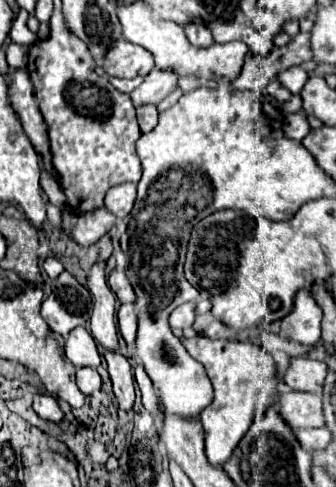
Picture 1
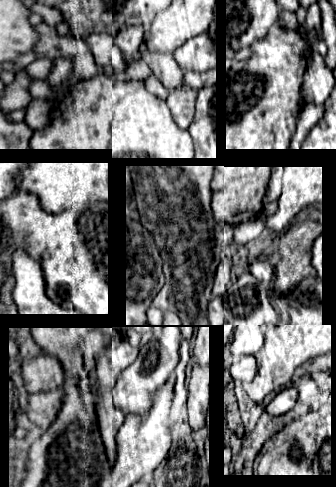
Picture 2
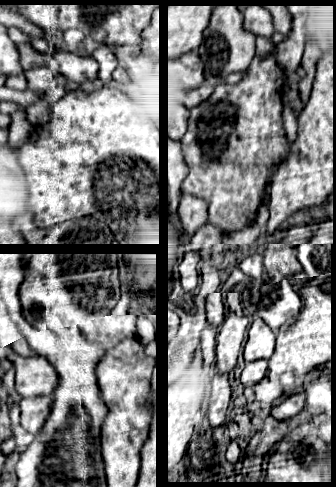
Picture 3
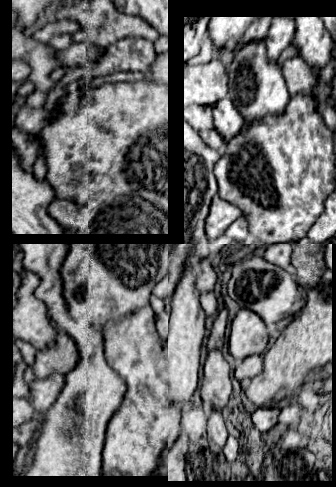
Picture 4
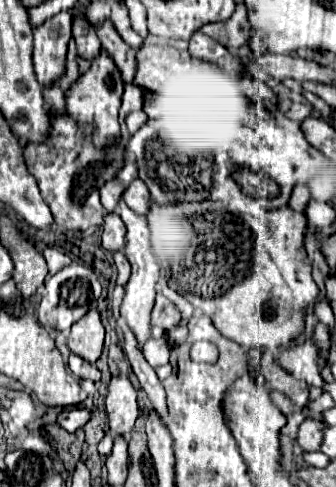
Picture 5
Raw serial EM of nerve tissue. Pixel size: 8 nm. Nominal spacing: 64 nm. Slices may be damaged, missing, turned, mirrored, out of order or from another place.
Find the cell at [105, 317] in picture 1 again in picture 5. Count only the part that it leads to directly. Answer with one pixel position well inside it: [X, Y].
[121, 396]

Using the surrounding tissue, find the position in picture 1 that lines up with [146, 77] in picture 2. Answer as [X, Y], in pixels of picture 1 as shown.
[181, 82]

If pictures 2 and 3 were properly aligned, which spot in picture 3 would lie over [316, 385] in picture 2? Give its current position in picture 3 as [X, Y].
[325, 388]

